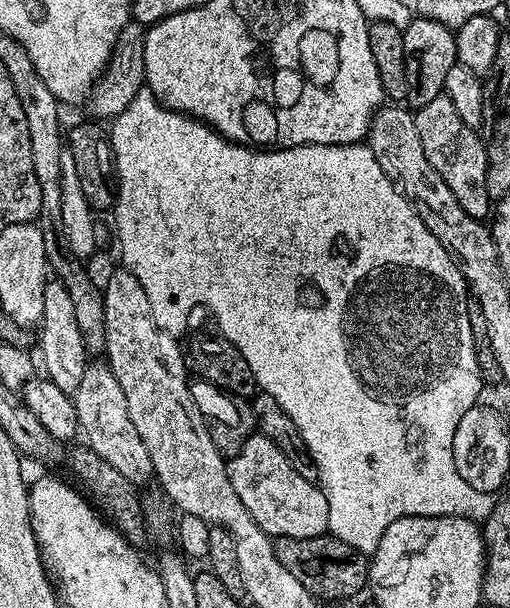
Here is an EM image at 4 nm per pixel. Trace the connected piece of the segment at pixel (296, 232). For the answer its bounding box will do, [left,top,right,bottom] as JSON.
[110,87,493,555]

